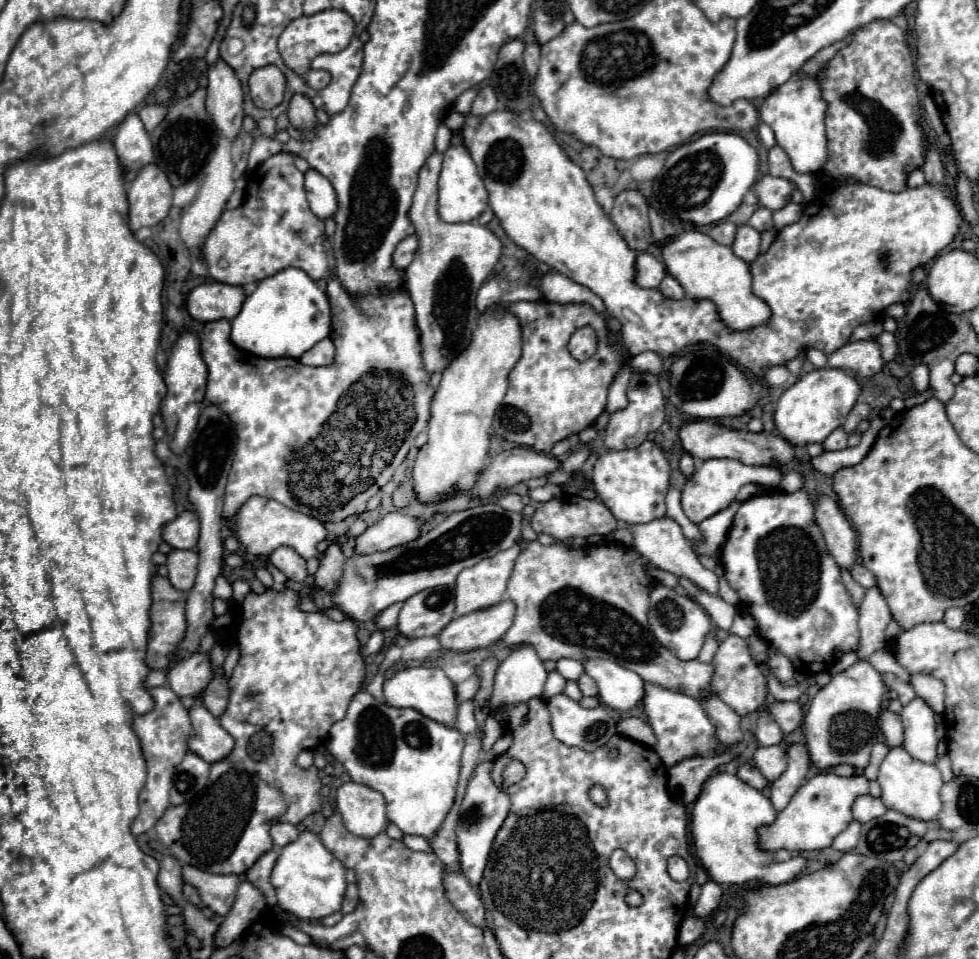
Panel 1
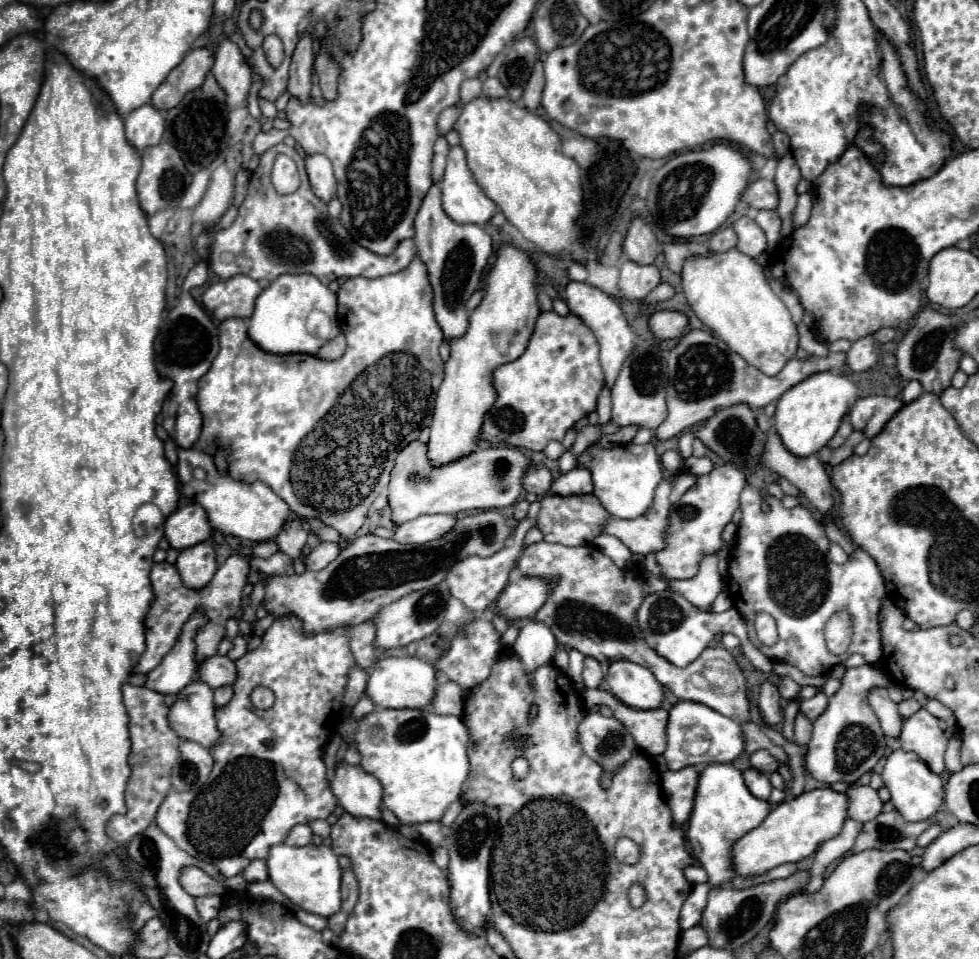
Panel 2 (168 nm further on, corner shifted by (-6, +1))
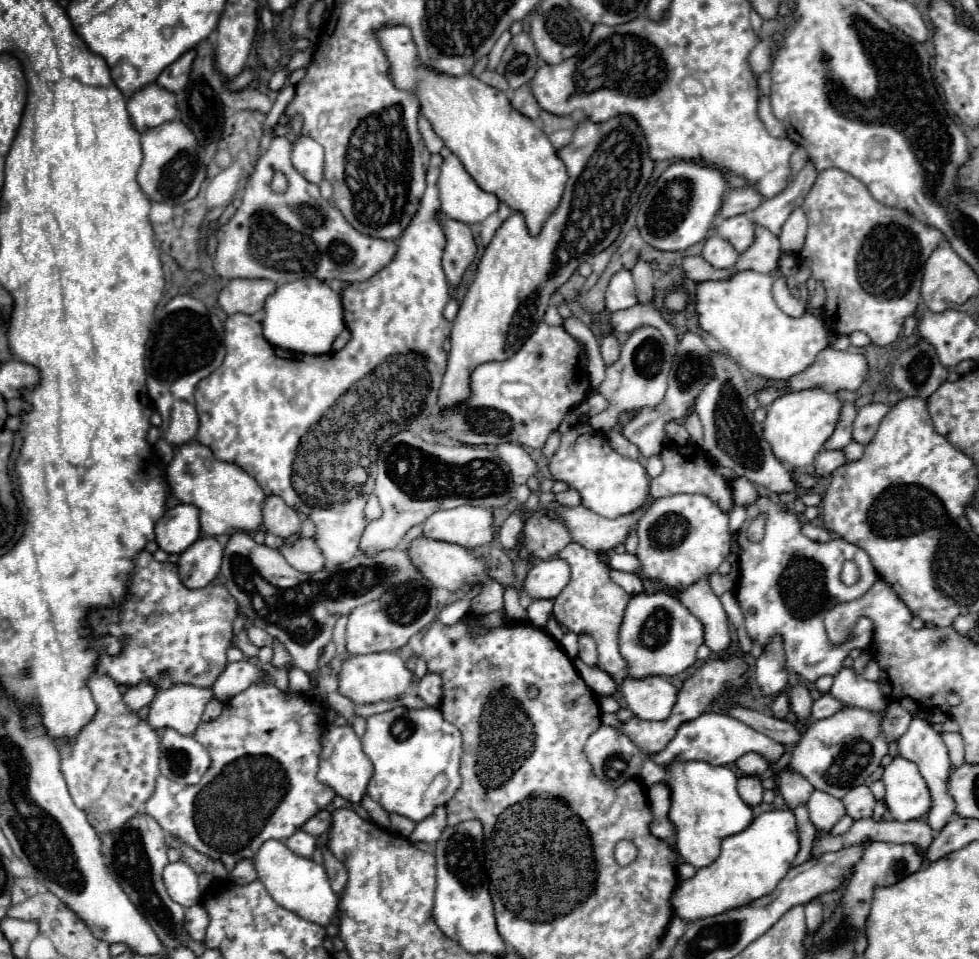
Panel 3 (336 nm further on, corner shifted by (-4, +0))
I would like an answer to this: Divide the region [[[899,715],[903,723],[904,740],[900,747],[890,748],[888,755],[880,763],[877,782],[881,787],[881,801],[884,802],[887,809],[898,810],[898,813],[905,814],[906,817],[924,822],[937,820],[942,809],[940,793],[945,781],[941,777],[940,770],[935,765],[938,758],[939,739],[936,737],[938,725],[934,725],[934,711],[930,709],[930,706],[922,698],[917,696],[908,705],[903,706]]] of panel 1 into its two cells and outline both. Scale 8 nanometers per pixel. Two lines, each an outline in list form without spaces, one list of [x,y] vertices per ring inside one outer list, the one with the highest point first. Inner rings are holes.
[[[914,698],[908,705],[903,706],[899,713],[903,723],[904,740],[902,747],[912,756],[913,759],[924,761],[925,763],[936,764],[939,739],[936,737],[938,725],[934,725],[934,711],[925,703],[922,698]]]
[[[893,747],[880,763],[877,782],[881,787],[881,801],[887,809],[898,810],[906,817],[929,822],[937,820],[942,809],[940,793],[945,782],[935,764],[913,759],[904,747]]]

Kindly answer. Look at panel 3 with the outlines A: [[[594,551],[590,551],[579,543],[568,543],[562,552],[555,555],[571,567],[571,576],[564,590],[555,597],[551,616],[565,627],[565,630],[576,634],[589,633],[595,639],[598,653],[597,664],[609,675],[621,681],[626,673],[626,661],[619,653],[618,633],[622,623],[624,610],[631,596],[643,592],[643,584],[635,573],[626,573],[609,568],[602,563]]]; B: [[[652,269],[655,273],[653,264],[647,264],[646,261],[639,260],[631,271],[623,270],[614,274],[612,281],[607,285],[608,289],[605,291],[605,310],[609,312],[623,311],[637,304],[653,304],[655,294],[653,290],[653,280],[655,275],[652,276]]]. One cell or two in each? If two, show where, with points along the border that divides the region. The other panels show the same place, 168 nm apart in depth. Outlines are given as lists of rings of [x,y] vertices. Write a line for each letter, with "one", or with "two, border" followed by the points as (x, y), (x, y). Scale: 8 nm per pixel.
A: two, border (609, 568), (609, 578), (616, 582), (630, 596)
B: two, border (631, 271), (634, 287), (638, 303)

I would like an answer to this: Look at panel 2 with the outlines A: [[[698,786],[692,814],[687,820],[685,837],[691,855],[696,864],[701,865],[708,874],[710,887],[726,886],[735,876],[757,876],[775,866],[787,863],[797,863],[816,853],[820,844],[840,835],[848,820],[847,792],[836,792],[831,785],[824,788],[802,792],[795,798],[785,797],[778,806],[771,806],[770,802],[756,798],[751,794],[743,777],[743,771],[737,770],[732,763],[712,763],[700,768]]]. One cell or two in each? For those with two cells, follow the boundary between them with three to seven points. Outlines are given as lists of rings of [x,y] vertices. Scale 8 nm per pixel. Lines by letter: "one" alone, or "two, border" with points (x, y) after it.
A: two, border (773, 807), (757, 826), (748, 831), (732, 847), (733, 870), (737, 875)

